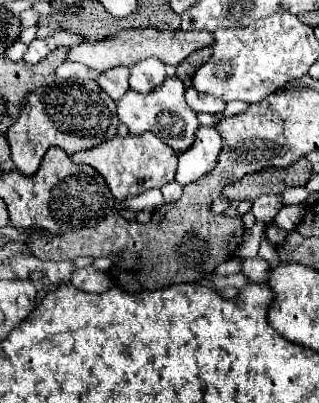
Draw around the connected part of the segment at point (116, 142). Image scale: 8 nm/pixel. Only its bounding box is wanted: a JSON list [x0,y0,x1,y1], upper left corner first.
[72,133,178,201]

